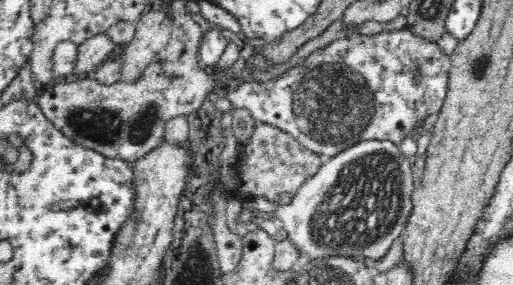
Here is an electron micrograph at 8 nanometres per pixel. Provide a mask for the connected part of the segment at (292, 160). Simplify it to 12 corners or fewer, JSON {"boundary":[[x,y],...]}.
{"boundary":[[256,121],[231,182],[242,204],[293,197],[323,156]]}

